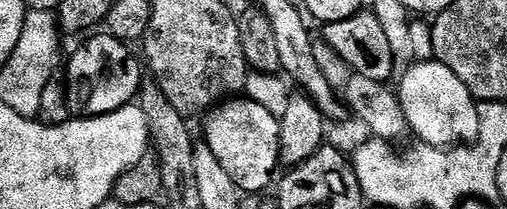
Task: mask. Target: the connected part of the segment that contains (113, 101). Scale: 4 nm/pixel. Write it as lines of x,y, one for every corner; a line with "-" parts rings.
93,34
85,38
68,63
68,103
80,117
105,115
129,106
137,98
142,86
140,63
131,55
129,44
121,43
113,35

